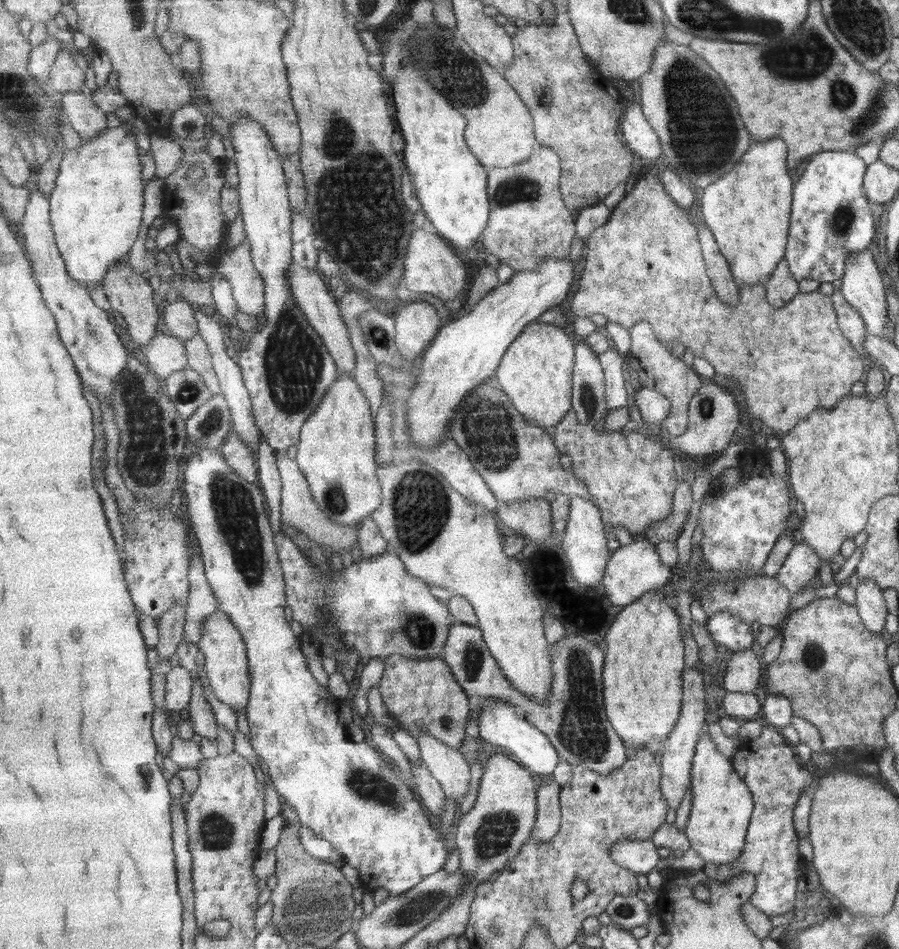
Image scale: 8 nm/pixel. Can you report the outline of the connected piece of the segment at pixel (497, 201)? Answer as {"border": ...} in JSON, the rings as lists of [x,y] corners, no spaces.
{"border":[[[543,148],[536,152],[529,162],[513,168],[491,168],[488,170],[489,199],[491,216],[485,234],[482,238],[482,254],[493,255],[500,262],[506,263],[515,272],[521,270],[538,270],[544,256],[566,258],[573,248],[575,240],[576,221],[571,218],[571,212],[564,202],[560,190],[563,176],[560,156],[552,148]]]}

